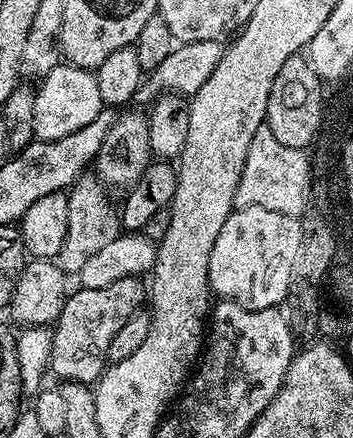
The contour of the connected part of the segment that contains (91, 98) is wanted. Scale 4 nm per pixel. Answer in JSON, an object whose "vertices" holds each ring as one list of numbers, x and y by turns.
{"vertices":[[61,62,47,76,38,81,35,88,35,101,33,102,33,126,35,127,35,140,60,140,69,138,81,126,89,126,97,118,97,114,104,111,105,105,101,98,101,90,97,90,97,78,94,71,89,68,78,68,72,64]]}

